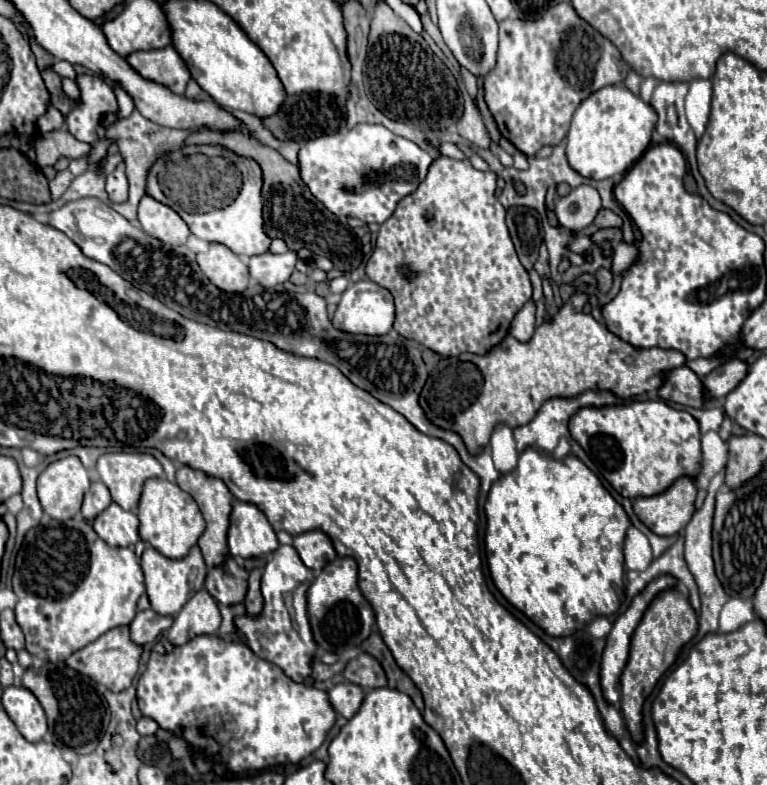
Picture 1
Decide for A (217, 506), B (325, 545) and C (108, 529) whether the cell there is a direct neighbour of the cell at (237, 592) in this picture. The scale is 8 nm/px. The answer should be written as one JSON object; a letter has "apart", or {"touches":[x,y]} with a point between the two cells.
{"A":{"touches":[219,566]},"B":"apart","C":"apart"}

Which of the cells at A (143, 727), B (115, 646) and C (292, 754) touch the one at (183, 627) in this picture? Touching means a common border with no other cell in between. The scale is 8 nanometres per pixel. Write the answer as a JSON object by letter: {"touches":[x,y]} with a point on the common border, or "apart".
{"A":"apart","B":"apart","C":{"touches":[193,636]}}

